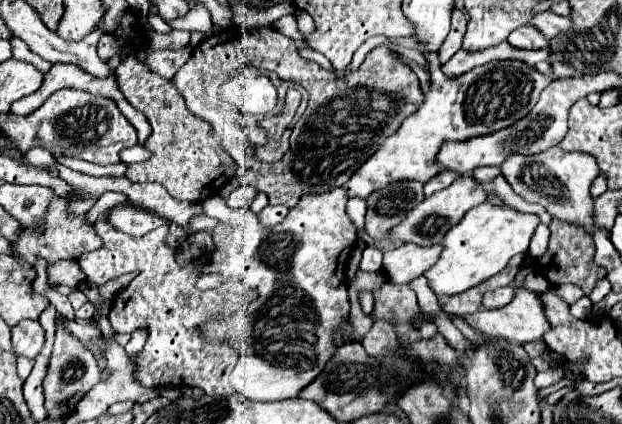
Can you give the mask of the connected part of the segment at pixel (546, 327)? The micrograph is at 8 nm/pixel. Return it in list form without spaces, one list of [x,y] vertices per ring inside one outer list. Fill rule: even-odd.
[[[524,266],[518,276],[514,278],[516,282],[516,294],[514,294],[514,300],[504,306],[504,308],[498,308],[498,310],[478,310],[478,314],[472,314],[472,316],[464,316],[468,320],[468,324],[472,324],[476,330],[480,330],[482,334],[486,336],[496,336],[496,338],[506,338],[506,340],[512,340],[512,342],[536,342],[536,340],[542,340],[542,336],[546,332],[550,332],[552,324],[548,322],[546,314],[544,314],[544,302],[542,302],[542,294],[538,292],[532,292],[528,288],[524,288],[524,280],[528,276],[530,268]]]

